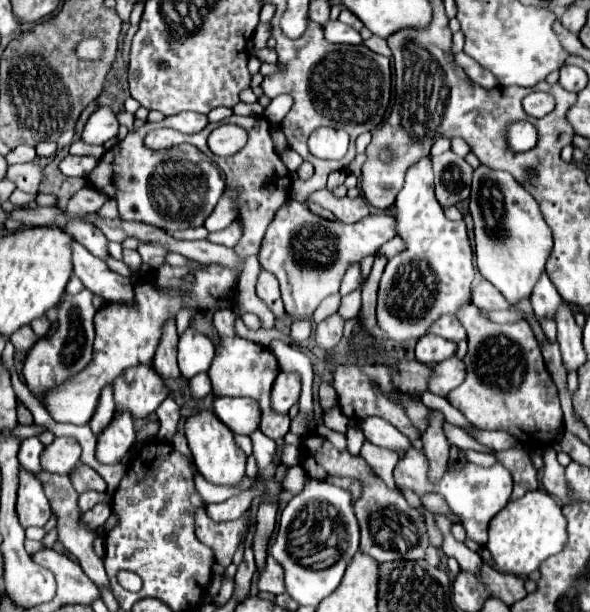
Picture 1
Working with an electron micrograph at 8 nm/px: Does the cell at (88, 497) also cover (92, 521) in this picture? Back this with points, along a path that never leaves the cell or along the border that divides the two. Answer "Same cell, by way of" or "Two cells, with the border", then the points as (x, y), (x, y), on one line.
Two cells, with the border (81, 515), (91, 510), (94, 506), (97, 506), (97, 504), (105, 503), (111, 505)

